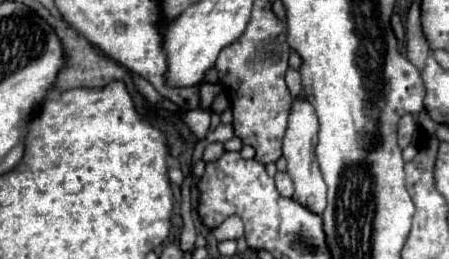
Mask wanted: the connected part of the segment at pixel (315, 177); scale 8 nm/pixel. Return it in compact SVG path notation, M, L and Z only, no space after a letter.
M305 97L295 99L293 107L291 107L291 115L289 115L289 127L287 127L287 133L283 139L283 157L287 159L287 173L291 175L293 185L295 185L293 199L297 203L301 203L303 207L307 207L309 211L315 211L317 215L321 215L327 205L327 201L325 201L327 185L323 181L323 175L321 175L321 169L319 169L317 157L315 157L317 131L319 131L319 123L317 123L313 105Z

